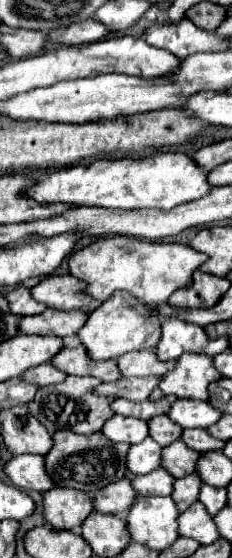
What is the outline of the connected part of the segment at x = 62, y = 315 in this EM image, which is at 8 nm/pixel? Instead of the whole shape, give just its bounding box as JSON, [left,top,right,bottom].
[20,308,88,336]

